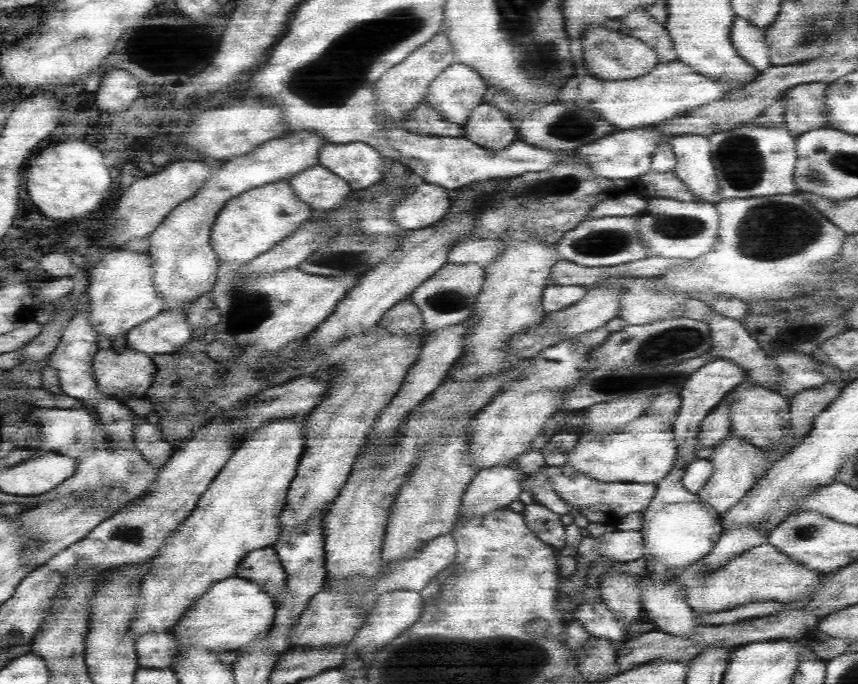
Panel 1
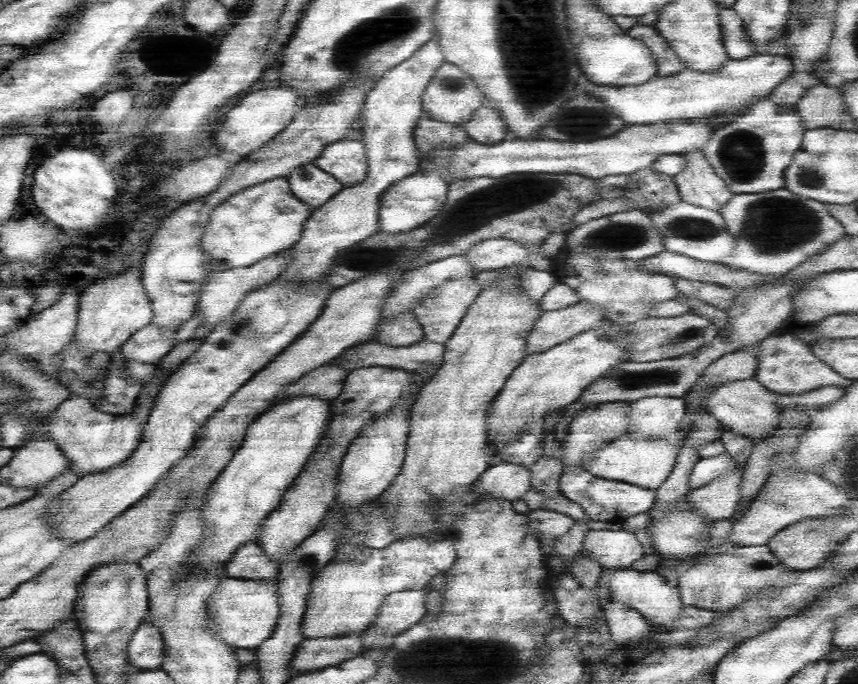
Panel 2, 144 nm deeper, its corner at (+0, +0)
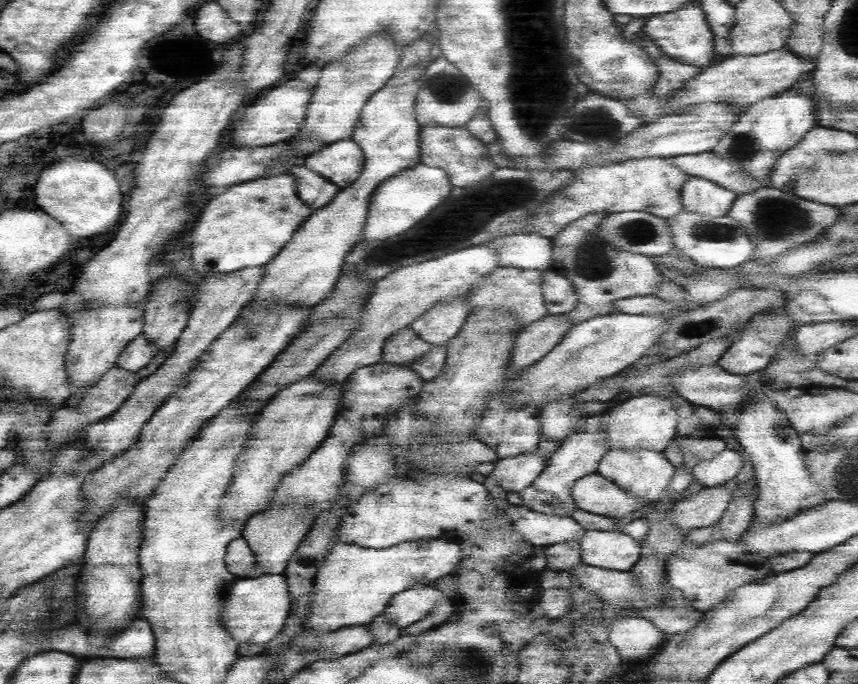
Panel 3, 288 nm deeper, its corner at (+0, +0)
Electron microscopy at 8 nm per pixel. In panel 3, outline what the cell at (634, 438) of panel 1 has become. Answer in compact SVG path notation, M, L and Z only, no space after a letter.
M618 448L618 450L610 450L598 462L598 470L596 470L596 474L606 476L608 480L616 482L624 490L630 490L632 494L644 496L650 502L656 502L660 498L664 488L670 484L674 472L676 472L676 468L666 460L664 452L644 450L644 448Z

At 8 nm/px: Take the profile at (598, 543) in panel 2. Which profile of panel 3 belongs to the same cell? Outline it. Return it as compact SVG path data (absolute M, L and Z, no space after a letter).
M620 528L614 530L588 530L580 540L584 564L626 572L640 560L642 544Z

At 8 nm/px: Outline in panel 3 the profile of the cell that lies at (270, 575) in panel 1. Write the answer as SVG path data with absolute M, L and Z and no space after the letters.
M240 536L238 540L230 542L226 564L232 572L232 578L248 578L248 576L262 576L262 568L256 564L256 554L250 544Z

